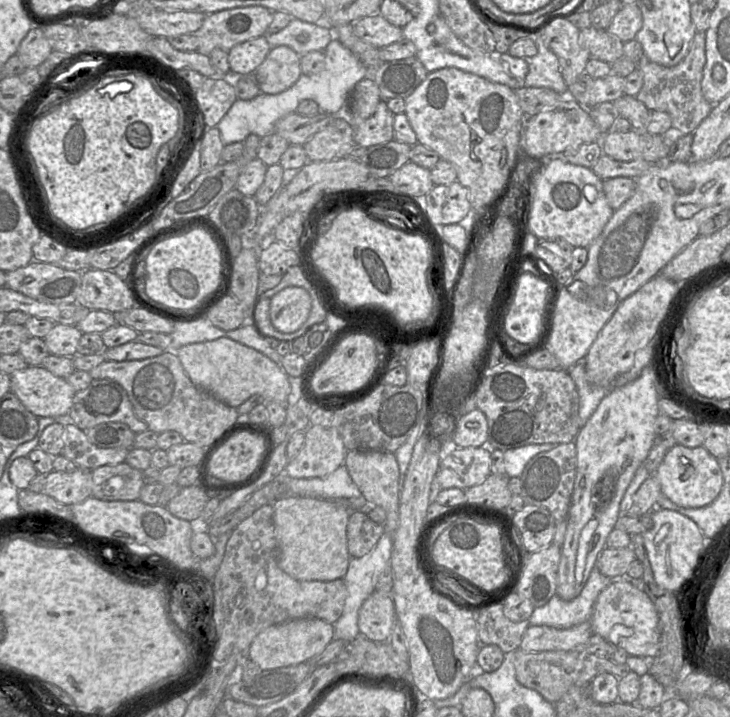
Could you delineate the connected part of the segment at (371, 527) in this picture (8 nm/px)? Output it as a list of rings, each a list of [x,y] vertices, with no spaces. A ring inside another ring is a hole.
[[[352,510],[347,525],[347,546],[350,558],[370,552],[384,533],[384,525],[373,522],[366,510]]]

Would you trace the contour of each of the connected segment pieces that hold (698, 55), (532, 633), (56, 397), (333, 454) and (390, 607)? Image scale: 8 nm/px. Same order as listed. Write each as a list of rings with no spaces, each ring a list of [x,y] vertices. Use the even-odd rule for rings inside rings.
[[[696,31],[686,57],[676,66],[664,67],[643,56],[637,68],[643,75],[643,86],[636,98],[650,111],[666,112],[672,120],[672,133],[692,134],[709,115],[714,105],[703,96],[701,82],[706,63],[706,32]]]
[[[590,620],[567,629],[529,625],[519,649],[524,652],[571,651],[585,648],[592,634]]]
[[[27,366],[10,375],[10,390],[36,417],[67,416],[73,404],[75,391],[65,378],[57,377],[42,366]]]
[[[310,425],[298,455],[289,460],[284,474],[299,479],[325,477],[344,464],[347,450],[334,427]]]
[[[374,591],[358,612],[361,636],[374,642],[388,641],[395,622],[395,608],[391,594]]]

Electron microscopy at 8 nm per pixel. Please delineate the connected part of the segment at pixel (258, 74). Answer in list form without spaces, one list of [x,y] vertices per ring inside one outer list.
[[[288,46],[271,48],[253,74],[260,92],[275,95],[294,85],[302,75],[300,58],[301,56]]]

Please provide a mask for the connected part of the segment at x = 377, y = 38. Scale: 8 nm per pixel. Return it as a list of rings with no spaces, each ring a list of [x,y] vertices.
[[[378,12],[353,24],[354,33],[364,42],[382,49],[403,38],[402,28],[389,23]]]

